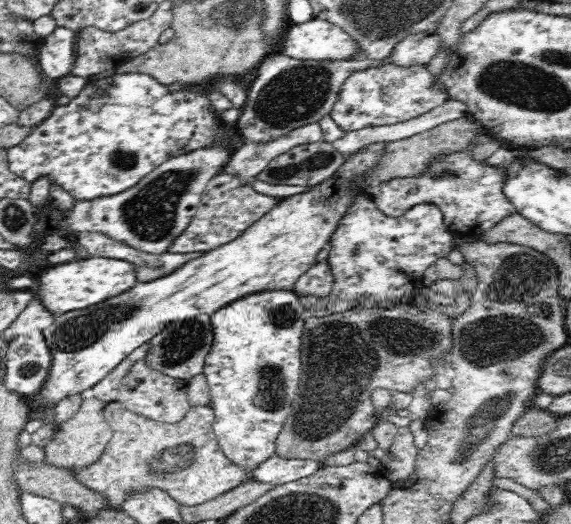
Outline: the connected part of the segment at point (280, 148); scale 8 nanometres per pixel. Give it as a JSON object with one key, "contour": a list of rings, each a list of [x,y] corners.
{"contour":[[[311,123],[270,140],[269,143],[249,143],[232,152],[230,159],[222,168],[222,172],[237,175],[241,183],[251,184],[256,174],[263,172],[267,164],[279,154],[289,152],[291,148],[301,144],[311,144],[322,141],[322,130],[318,123]]]}

